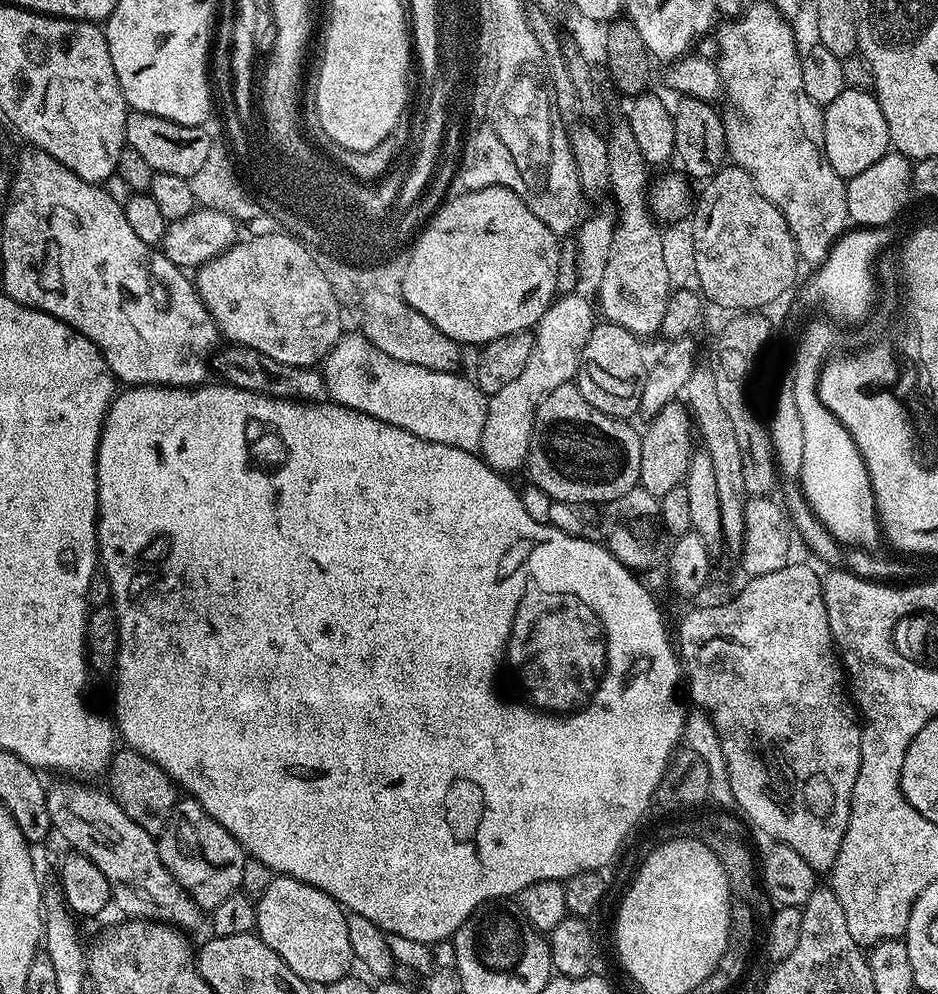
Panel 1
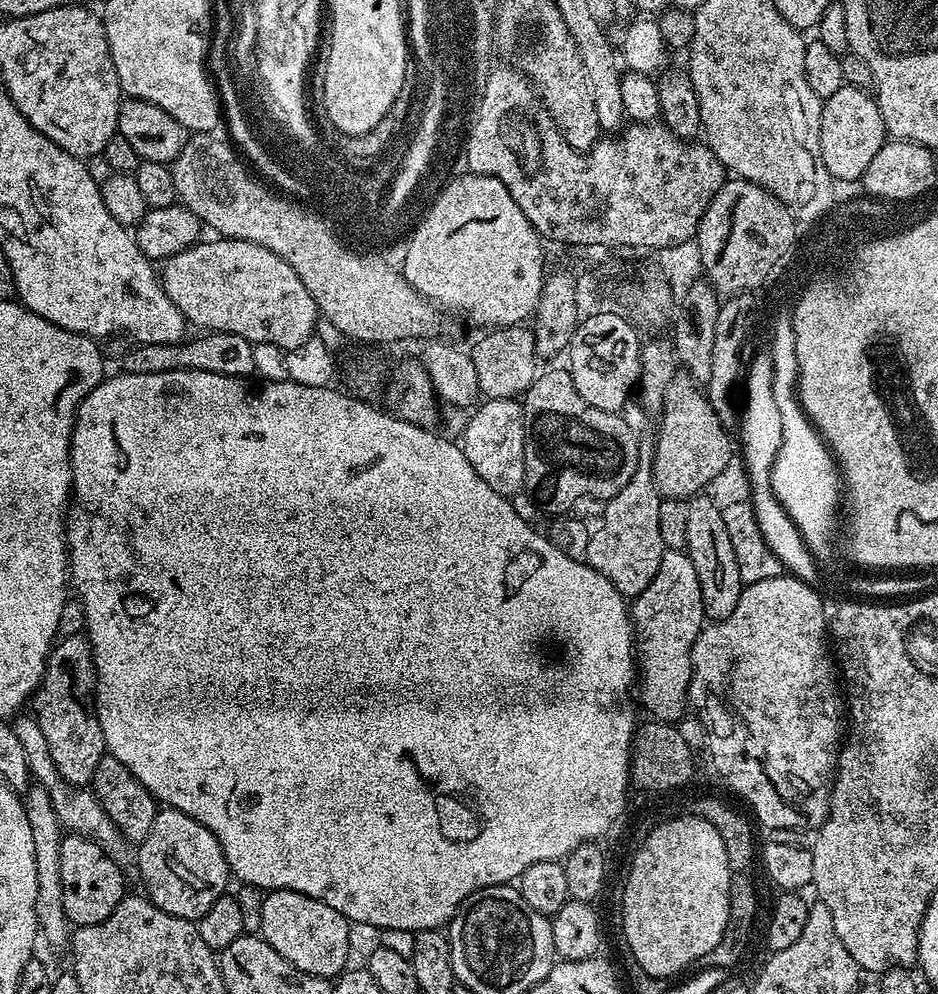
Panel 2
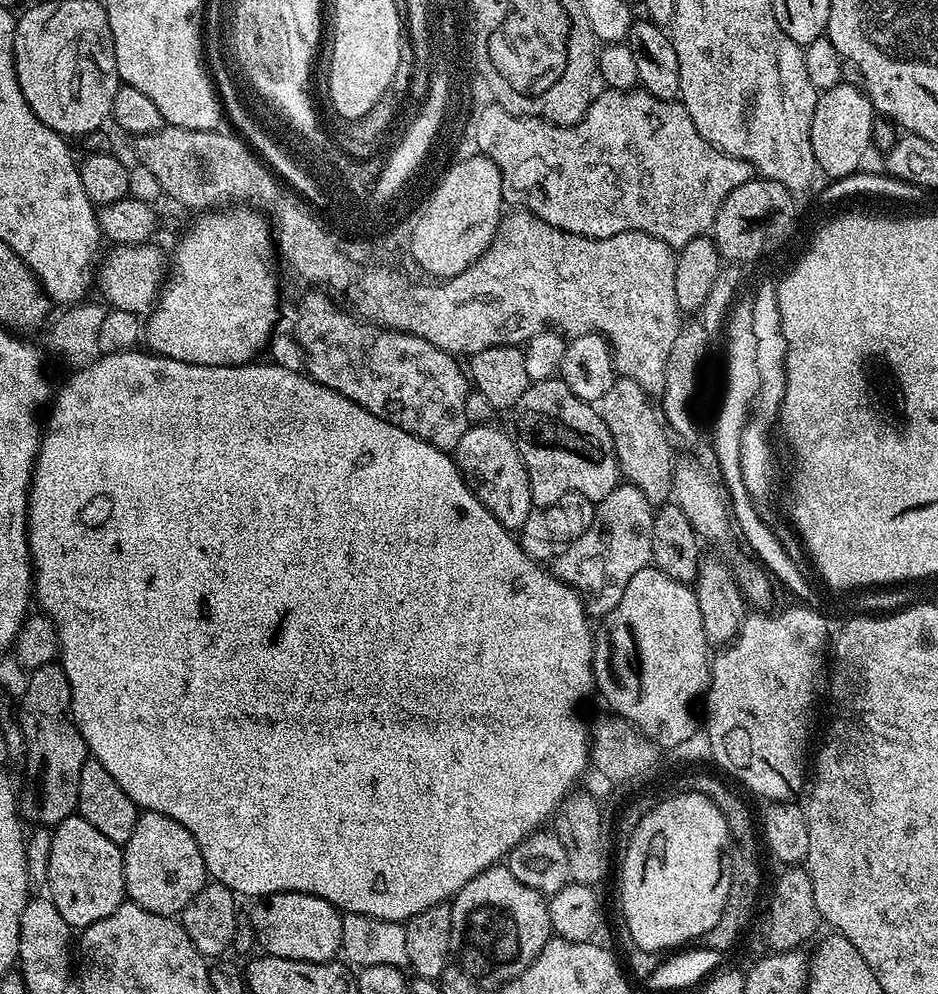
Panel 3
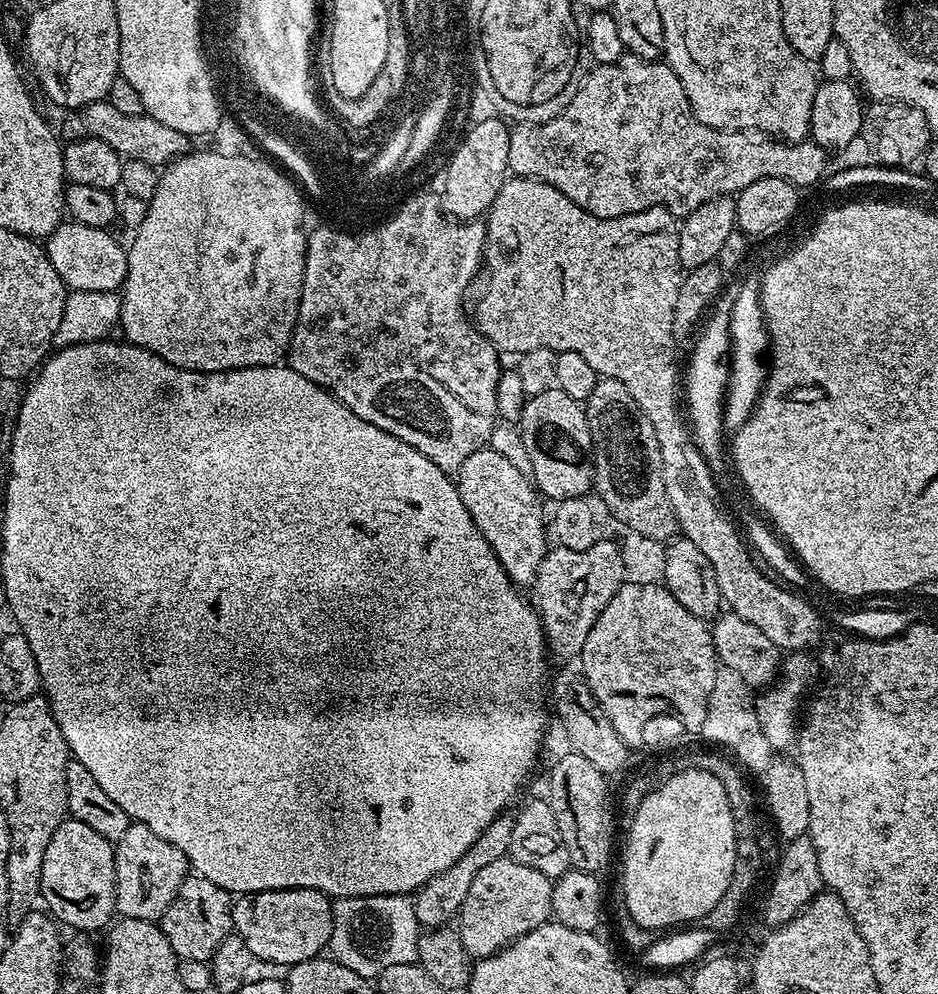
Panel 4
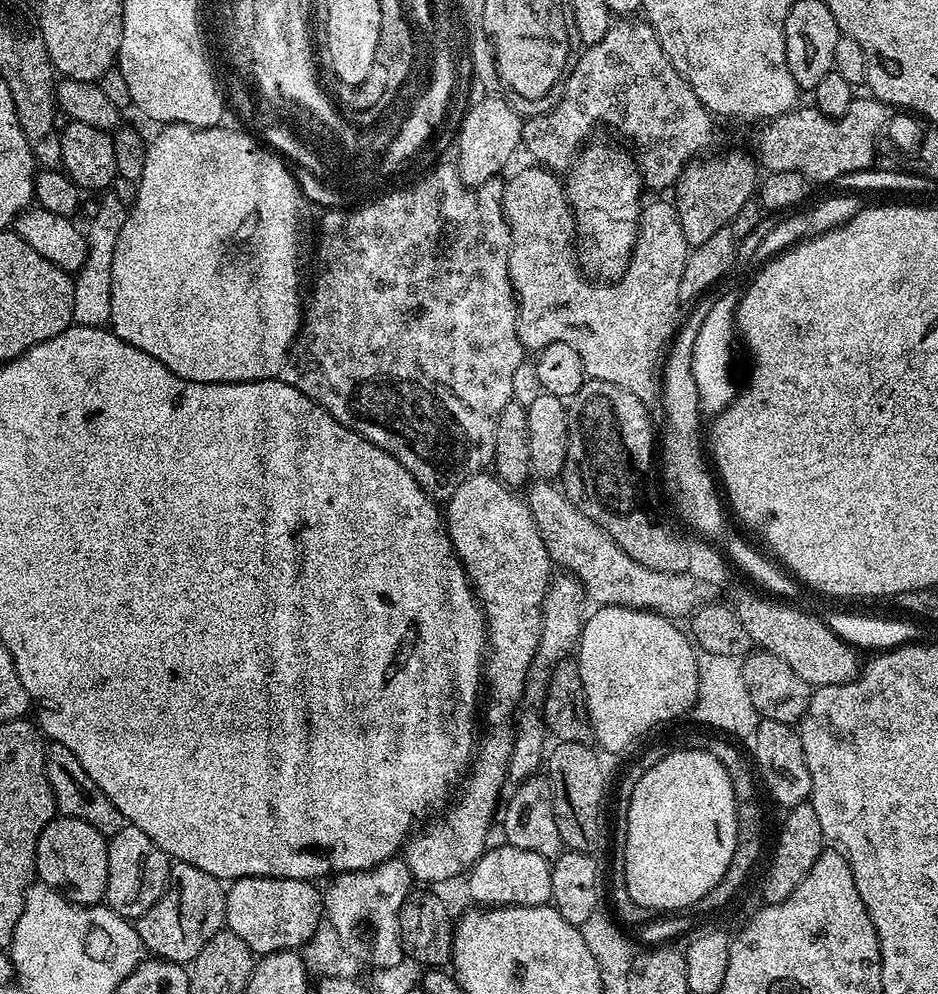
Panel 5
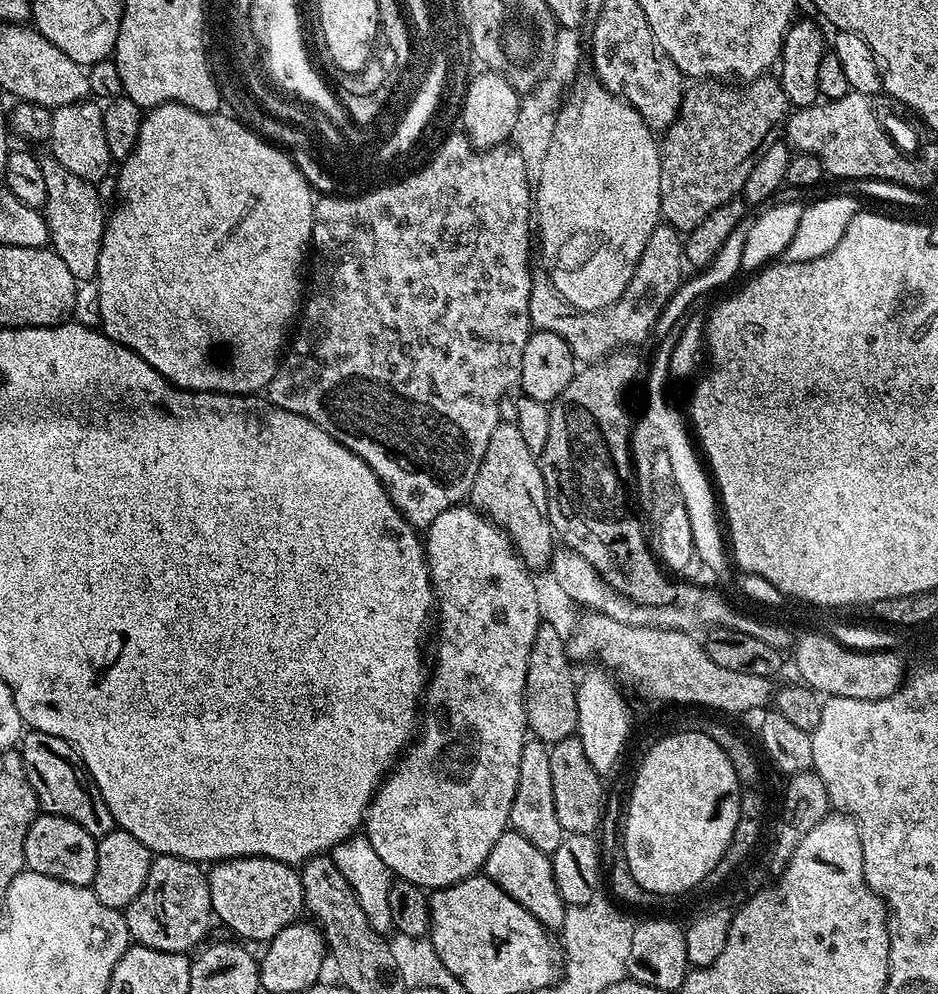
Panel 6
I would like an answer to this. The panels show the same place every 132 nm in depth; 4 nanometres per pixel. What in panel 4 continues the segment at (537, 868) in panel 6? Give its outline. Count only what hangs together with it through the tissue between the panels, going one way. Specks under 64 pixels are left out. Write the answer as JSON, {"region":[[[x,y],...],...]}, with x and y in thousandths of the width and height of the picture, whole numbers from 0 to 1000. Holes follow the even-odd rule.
{"region":[[[545,863],[514,871],[514,875],[505,879],[505,887],[501,887],[497,907],[493,907],[488,923],[490,947],[500,962],[517,966],[535,957],[541,950],[565,940],[565,936],[585,929],[590,888],[582,879],[569,875],[569,871],[561,871]]]}

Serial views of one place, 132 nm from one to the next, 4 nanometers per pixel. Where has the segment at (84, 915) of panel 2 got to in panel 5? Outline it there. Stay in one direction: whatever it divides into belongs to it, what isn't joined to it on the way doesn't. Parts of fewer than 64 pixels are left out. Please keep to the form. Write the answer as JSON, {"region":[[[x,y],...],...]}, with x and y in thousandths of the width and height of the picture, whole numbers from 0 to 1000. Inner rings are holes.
{"region":[[[61,820],[41,839],[38,880],[42,888],[63,895],[76,909],[104,909],[112,904],[115,886],[115,845],[96,827]]]}

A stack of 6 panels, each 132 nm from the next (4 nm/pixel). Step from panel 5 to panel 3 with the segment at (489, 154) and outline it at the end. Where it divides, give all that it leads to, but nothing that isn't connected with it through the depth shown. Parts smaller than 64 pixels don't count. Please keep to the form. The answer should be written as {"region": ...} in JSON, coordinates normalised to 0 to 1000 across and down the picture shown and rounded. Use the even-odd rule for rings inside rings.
{"region":[[[506,156],[481,166],[468,192],[455,198],[447,229],[437,240],[439,258],[450,273],[461,277],[457,279],[477,280],[496,274],[521,249],[533,227],[539,209],[533,172],[522,158]]]}

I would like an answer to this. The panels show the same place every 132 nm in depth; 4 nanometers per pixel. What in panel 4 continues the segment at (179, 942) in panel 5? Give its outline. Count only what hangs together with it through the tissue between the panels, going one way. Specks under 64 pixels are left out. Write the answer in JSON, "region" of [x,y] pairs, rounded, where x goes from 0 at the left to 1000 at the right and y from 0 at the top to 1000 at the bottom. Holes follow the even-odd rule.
{"region":[[[201,879],[194,887],[183,910],[175,916],[170,927],[171,935],[177,940],[181,952],[193,967],[225,967],[233,950],[242,941],[249,938],[247,932],[248,898],[228,891],[219,881]]]}

